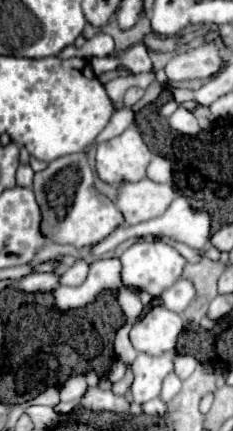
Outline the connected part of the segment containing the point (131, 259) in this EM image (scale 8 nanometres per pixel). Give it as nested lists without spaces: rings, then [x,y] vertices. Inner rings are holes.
[[[149,241],[149,243],[135,243],[133,247],[129,247],[121,255],[121,263],[123,263],[121,279],[127,287],[139,289],[145,293],[149,291],[149,295],[159,297],[167,287],[171,287],[171,283],[175,283],[181,277],[183,267],[187,265],[187,259],[173,245],[165,241]]]

